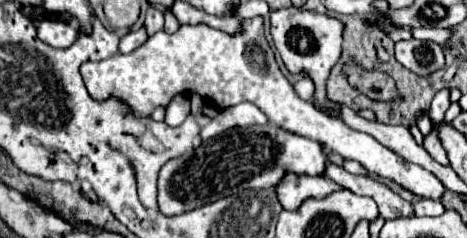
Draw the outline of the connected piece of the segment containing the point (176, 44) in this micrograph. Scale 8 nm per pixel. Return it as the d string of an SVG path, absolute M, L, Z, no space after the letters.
M259 16L245 20L239 36L229 36L205 24L183 24L175 34L157 32L141 48L129 54L115 54L101 62L85 62L81 66L81 76L95 100L117 96L125 100L137 116L151 116L157 106L167 106L175 94L189 96L191 92L197 92L199 96L209 98L217 110L247 100L259 106L269 122L287 132L317 140L329 150L341 154L345 160L357 160L367 168L369 174L389 178L421 198L439 200L445 192L445 186L437 180L437 176L425 168L403 160L373 136L351 130L339 118L331 118L329 114L311 106L311 102L301 100L281 74L275 54L263 36L263 20Z

